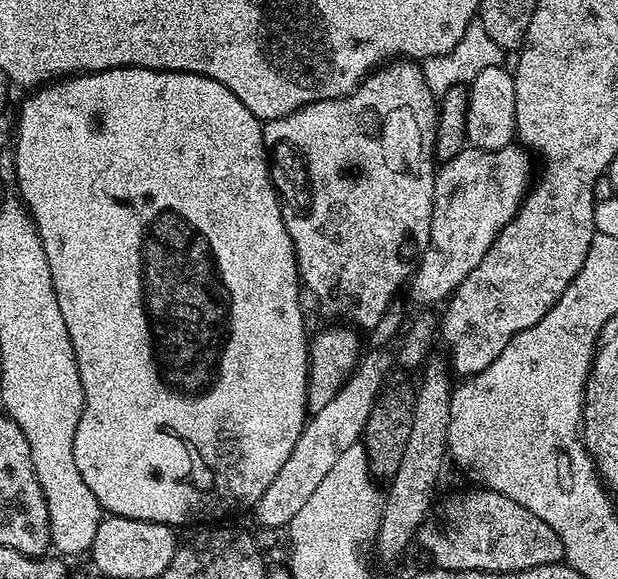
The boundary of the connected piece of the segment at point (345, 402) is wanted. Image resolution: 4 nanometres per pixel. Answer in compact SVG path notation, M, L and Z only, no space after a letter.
M373 349L369 354L366 352L331 403L306 420L291 455L287 455L287 463L279 467L279 475L271 479L271 487L263 491L251 510L252 516L257 516L257 521L263 528L284 530L288 527L291 519L295 519L295 515L299 515L299 510L307 504L315 487L319 487L319 482L326 477L327 471L331 471L335 459L339 459L339 455L343 455L347 447L362 440L367 419L386 384L385 372L389 368L392 370L394 365L392 352L384 353L381 349Z

